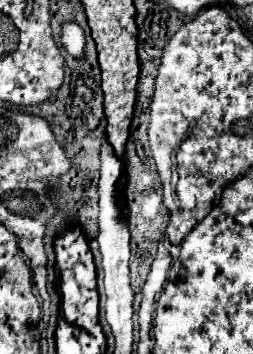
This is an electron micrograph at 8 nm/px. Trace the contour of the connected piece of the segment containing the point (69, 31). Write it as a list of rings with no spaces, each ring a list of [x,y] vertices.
[[[74,21],[62,23],[62,45],[74,59],[84,59],[86,39],[84,39],[84,31],[78,23],[74,23]]]

